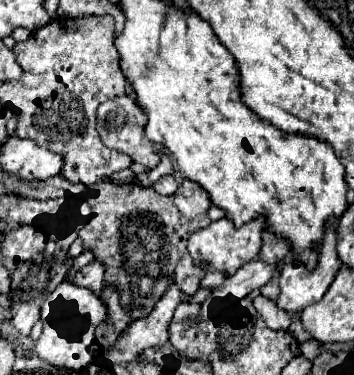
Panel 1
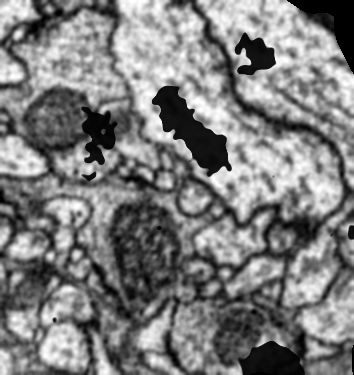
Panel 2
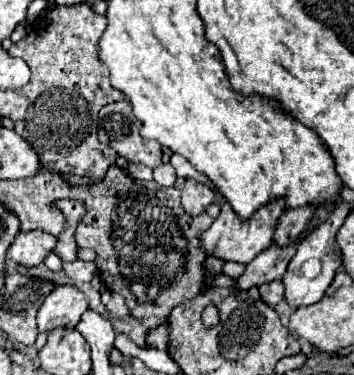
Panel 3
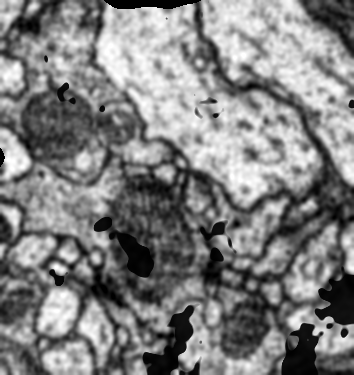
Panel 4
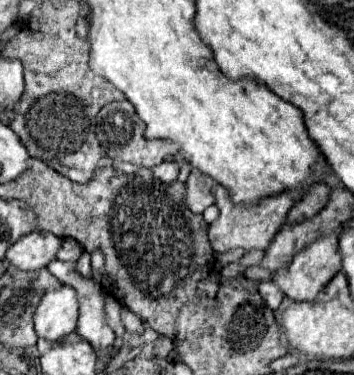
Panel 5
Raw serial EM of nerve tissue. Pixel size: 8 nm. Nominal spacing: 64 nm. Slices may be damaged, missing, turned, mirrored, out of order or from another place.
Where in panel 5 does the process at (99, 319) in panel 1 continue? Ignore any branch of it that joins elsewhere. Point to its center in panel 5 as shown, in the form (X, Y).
(56, 316)

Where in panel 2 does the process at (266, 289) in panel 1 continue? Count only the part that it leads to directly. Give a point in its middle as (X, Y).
(273, 291)

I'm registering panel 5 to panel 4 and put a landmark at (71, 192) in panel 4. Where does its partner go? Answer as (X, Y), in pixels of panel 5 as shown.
(71, 192)

